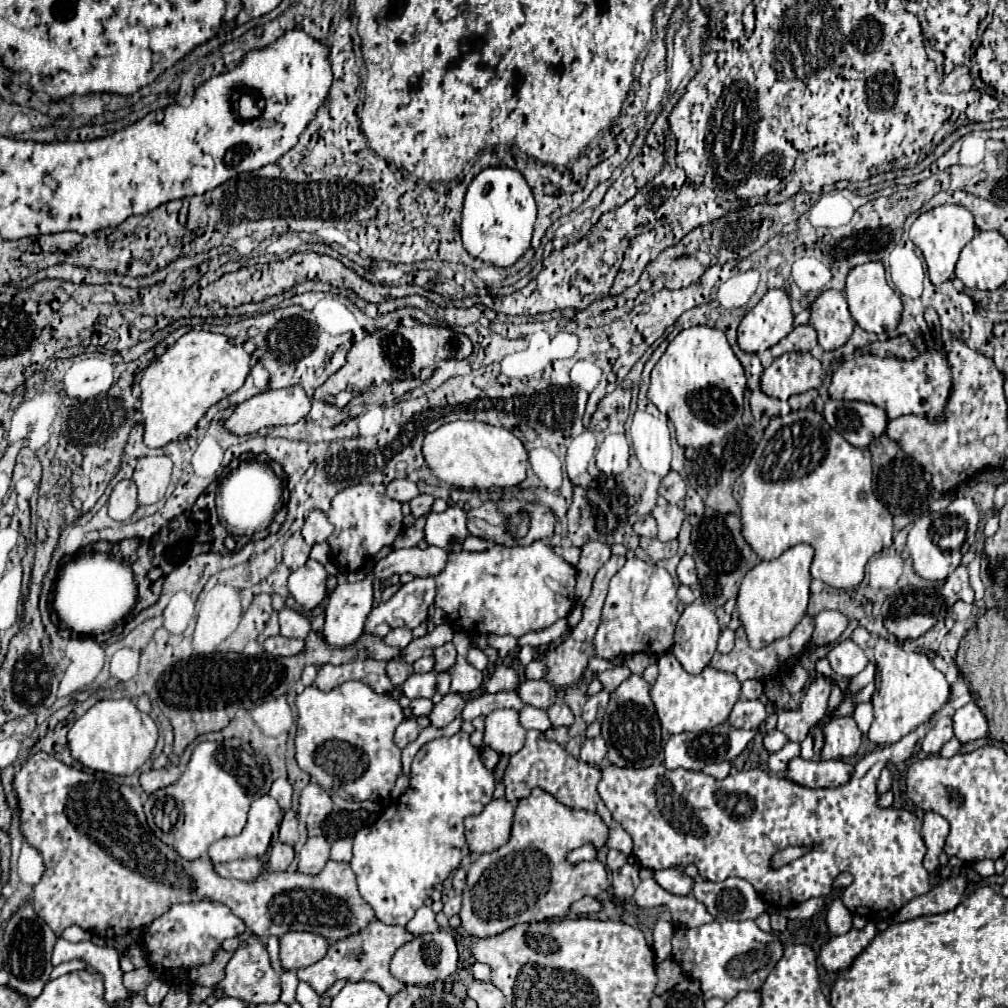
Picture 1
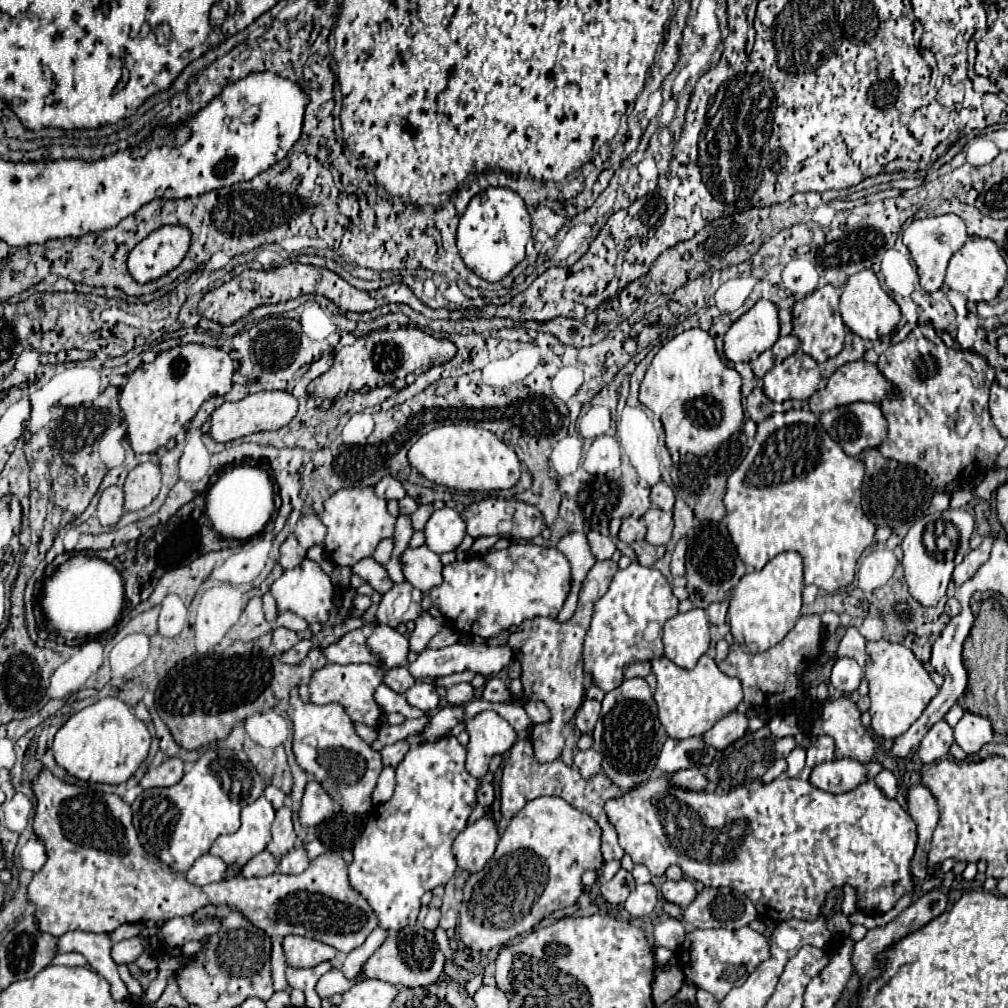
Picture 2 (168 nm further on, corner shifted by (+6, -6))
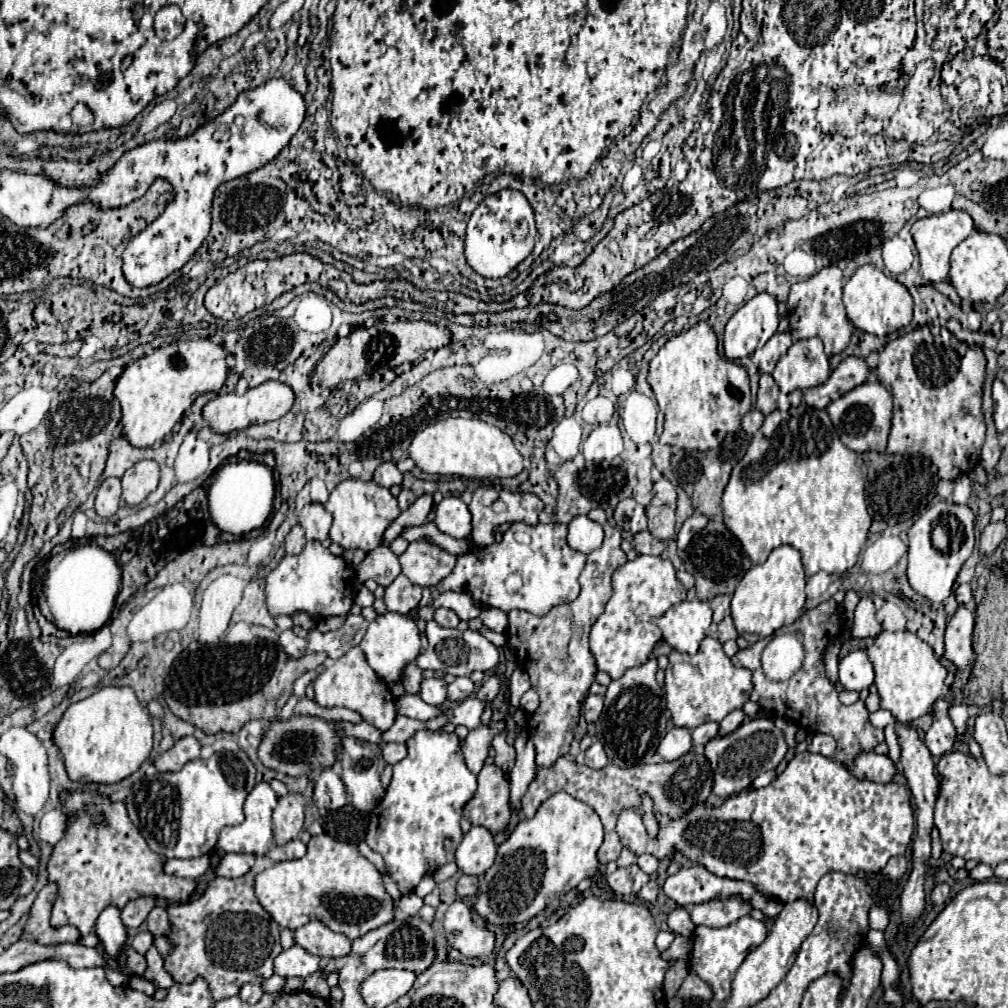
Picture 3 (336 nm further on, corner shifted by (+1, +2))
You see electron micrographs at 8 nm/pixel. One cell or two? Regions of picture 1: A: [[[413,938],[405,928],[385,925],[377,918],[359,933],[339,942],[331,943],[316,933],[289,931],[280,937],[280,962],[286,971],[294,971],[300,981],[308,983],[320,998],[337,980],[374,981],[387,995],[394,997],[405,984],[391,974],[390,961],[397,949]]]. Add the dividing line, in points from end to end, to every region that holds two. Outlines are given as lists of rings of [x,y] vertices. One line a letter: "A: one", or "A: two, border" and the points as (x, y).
A: two, border (331, 943), (317, 962), (300, 966), (294, 972)

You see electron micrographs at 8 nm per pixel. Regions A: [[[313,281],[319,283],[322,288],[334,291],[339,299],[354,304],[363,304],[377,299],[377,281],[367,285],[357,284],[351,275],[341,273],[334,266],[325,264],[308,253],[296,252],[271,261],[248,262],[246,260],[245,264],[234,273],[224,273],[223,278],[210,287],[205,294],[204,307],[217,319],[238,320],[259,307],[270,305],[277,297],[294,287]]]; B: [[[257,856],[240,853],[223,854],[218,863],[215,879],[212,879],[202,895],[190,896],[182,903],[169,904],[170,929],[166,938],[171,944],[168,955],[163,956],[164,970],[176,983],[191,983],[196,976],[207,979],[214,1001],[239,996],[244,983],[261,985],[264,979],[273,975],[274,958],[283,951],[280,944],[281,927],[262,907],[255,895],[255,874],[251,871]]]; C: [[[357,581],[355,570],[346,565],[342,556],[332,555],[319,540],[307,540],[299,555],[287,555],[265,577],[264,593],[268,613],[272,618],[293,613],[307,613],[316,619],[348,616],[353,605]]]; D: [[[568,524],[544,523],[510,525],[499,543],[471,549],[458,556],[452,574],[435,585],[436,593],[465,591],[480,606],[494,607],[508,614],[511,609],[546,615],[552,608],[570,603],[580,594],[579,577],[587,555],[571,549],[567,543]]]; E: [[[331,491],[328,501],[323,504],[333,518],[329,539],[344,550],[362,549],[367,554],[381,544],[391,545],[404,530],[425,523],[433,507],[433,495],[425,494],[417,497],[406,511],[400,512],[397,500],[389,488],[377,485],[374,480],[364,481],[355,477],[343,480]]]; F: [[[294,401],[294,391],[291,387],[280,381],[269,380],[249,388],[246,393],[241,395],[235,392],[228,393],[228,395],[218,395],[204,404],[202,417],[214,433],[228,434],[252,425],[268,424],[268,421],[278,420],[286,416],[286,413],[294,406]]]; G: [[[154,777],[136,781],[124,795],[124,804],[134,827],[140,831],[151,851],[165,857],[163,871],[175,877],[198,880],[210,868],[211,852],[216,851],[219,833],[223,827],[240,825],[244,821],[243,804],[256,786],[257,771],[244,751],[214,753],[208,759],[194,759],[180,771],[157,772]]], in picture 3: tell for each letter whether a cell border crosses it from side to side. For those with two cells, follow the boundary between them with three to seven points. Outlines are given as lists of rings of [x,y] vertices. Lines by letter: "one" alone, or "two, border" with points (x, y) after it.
A: one
B: two, border (250, 871), (248, 870), (244, 874), (230, 878), (216, 876)
C: one
D: one
E: two, border (400, 512), (381, 534), (381, 543)
F: one
G: two, border (208, 854), (190, 858), (165, 858)

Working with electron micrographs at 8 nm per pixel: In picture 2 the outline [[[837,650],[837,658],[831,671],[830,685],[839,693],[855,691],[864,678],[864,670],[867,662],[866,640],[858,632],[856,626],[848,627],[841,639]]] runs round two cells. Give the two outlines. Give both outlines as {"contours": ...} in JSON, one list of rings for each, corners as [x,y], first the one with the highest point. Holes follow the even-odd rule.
{"contours":[[[[856,626],[848,627],[838,647],[837,657],[848,656],[855,659],[862,669],[866,667],[868,658],[866,653],[866,640],[860,635]]],[[[848,656],[837,657],[832,669],[830,685],[839,693],[855,691],[864,678],[862,667]]]]}

